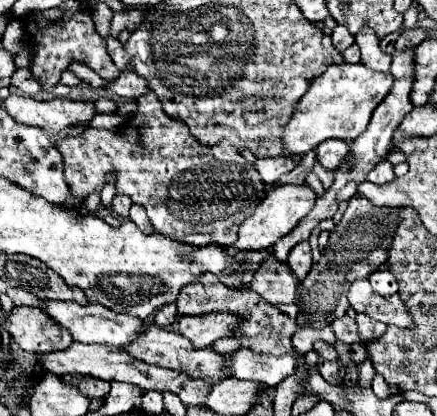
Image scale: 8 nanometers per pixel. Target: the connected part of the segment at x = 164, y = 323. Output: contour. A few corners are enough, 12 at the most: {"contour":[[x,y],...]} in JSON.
{"contour":[[175,303],[163,305],[155,313],[159,327],[169,327],[177,321]]}

